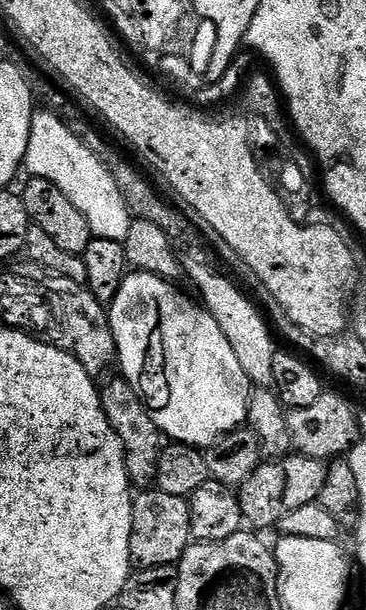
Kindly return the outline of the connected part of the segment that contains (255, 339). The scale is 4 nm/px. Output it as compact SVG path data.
M184 257L181 266L185 274L191 277L192 284L199 289L198 297L213 316L213 320L217 320L217 328L225 332L225 340L229 340L230 346L233 347L245 376L250 378L256 387L270 387L273 383L273 356L277 343L267 327L266 320L263 319L262 312L238 290L240 287L226 273L218 274L213 267L206 266L199 258Z

